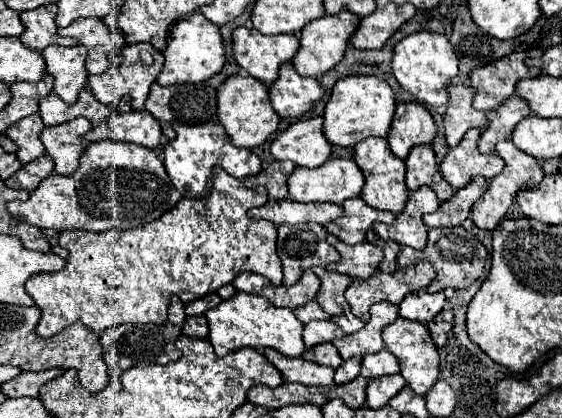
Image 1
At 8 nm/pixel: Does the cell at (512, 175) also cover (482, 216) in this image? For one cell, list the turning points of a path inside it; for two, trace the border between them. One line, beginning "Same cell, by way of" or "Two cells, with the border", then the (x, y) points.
Same cell, by way of (492, 204)

